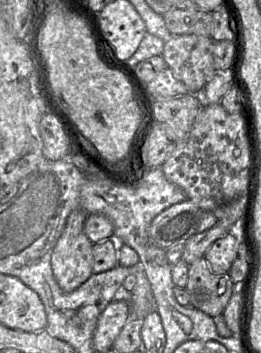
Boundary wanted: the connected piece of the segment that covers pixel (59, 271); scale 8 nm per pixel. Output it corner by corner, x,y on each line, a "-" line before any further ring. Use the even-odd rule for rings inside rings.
62,232
50,259
52,273
64,292
72,292
92,274
93,243
84,232
70,236

